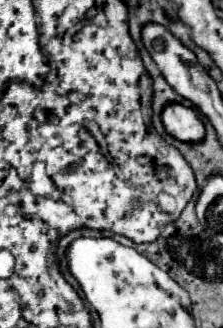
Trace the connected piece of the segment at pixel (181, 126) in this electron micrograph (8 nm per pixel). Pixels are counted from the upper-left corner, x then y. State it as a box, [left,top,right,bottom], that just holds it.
[161,103,205,143]

